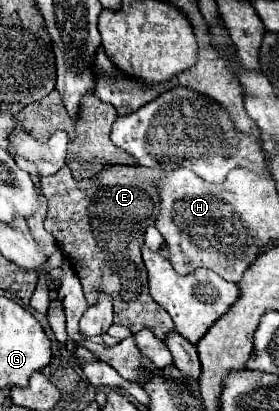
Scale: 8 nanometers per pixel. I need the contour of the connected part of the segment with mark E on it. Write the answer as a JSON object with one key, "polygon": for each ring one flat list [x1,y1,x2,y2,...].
{"polygon":[[67,165,56,174,42,178,42,192,47,198,48,208,44,228,56,238,58,248,68,258,74,272,78,274,84,296,88,304,96,302,96,294,104,292,112,298,114,304,114,324,128,326,134,334,148,328,154,332,158,340,164,340,172,330,174,322,160,308,150,292,148,292,148,280,146,280,146,268,142,262,142,242,144,232,150,224,154,224,158,212,160,212,160,196,158,196,158,180,162,178,162,170,156,168,144,168,144,166,112,166,102,170,98,176,90,180,74,180]]}

